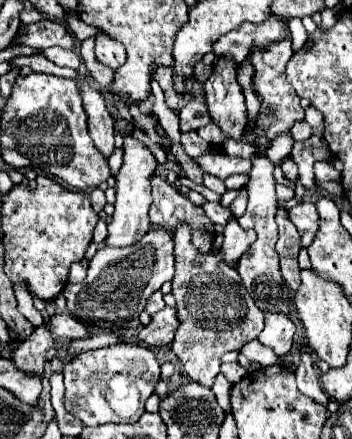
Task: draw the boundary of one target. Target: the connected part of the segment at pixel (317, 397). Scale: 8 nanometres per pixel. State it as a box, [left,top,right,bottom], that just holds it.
[295,350,329,406]

